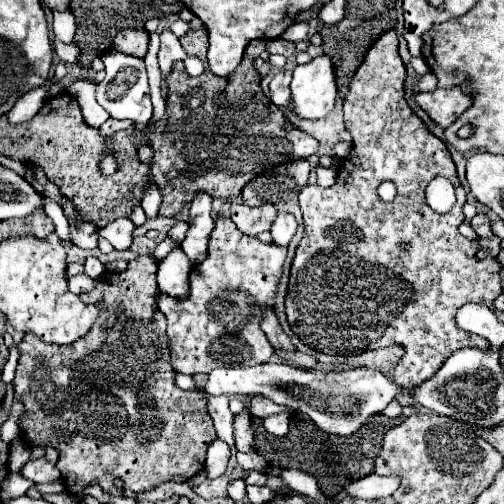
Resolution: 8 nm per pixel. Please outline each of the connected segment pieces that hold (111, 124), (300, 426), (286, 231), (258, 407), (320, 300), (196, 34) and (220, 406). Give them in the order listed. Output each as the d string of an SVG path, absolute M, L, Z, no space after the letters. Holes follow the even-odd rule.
M108 119L108 121L104 121L100 125L100 131L104 131L106 135L112 135L112 133L128 129L128 127L132 127L132 121L128 121L128 119L124 119L124 121L120 121L120 119Z
M372 415L372 419L368 419L368 423L364 423L364 427L360 427L354 435L340 437L332 433L322 433L310 419L292 419L288 435L272 435L270 439L256 441L256 451L266 459L270 467L296 467L310 473L328 497L336 497L344 489L344 485L348 485L348 481L360 479L374 471L374 459L380 451L382 437L396 423L396 419L388 419L386 415Z
M280 213L274 221L274 225L270 227L270 233L272 233L272 243L274 245L280 245L280 247L288 247L288 243L292 241L294 233L296 233L296 221L294 221L294 215L290 213Z
M254 397L250 401L250 407L248 407L248 413L252 417L258 417L258 419L264 419L268 415L274 415L274 413L286 413L288 409L282 409L282 405L276 405L274 401L268 401L264 397Z
M386 31L384 35L378 37L378 41L370 47L370 51L366 53L362 65L358 67L358 71L354 73L350 85L348 85L348 95L344 99L344 121L346 121L346 129L352 133L354 137L354 145L352 145L352 155L346 157L344 165L340 165L340 173L336 179L336 185L322 189L320 185L306 185L298 199L300 199L300 209L304 213L304 237L296 249L296 257L292 263L292 273L290 273L290 285L288 285L288 297L286 297L286 315L290 321L292 331L312 349L328 353L328 355L354 355L354 353L362 353L362 351L370 351L370 349L378 349L378 347L390 347L390 345L400 345L406 349L406 359L408 359L408 371L400 373L400 385L406 389L416 389L420 383L428 381L430 377L434 377L434 373L438 371L438 367L442 367L444 359L448 359L452 353L456 353L458 349L466 349L466 347L476 347L476 349L488 349L490 343L484 337L466 333L464 329L460 329L456 325L456 311L466 305L466 303L482 303L490 309L494 309L494 299L502 293L502 281L498 275L500 263L496 259L478 259L476 251L478 251L478 241L470 241L466 237L462 237L458 233L458 227L464 223L464 215L462 215L462 205L466 203L466 193L456 177L456 167L452 163L450 151L446 149L446 145L428 131L428 127L424 125L424 121L408 107L406 97L404 97L404 81L406 81L406 65L400 59L398 53L398 39L396 39L396 31ZM434 177L446 177L454 183L456 187L456 205L450 213L446 215L438 215L434 213L424 199L424 189L426 185L434 179ZM380 181L394 181L398 195L392 203L384 203L380 201L380 197L376 195L376 187L380 185Z
M200 27L198 31L188 31L184 37L180 37L182 47L186 49L186 53L198 57L198 59L206 59L206 51L208 51L208 33L204 27Z
M208 393L206 395L206 405L208 405L208 413L212 415L212 421L214 421L214 427L216 427L216 433L222 441L226 441L230 447L234 447L234 427L232 427L232 421L234 421L234 415L230 413L228 409L228 399L226 397L212 397Z

